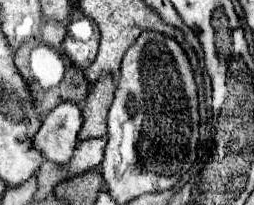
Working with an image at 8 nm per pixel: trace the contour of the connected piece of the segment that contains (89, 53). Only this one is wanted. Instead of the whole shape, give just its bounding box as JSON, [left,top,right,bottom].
[62,31,98,71]

